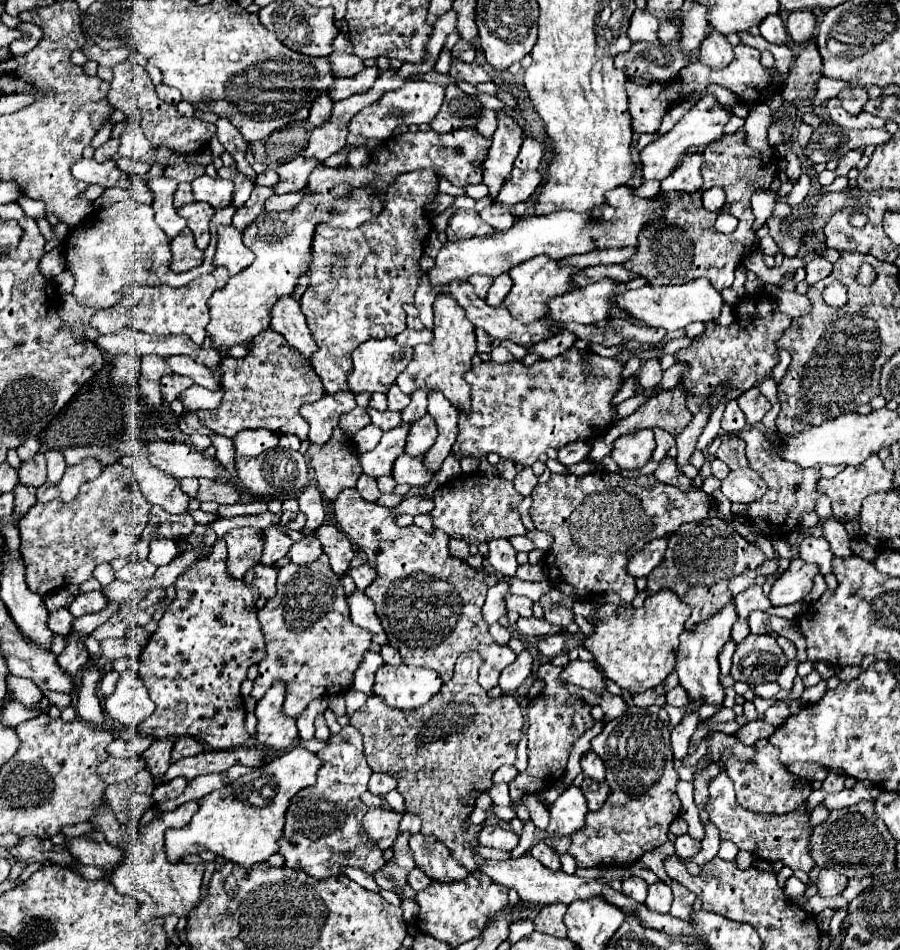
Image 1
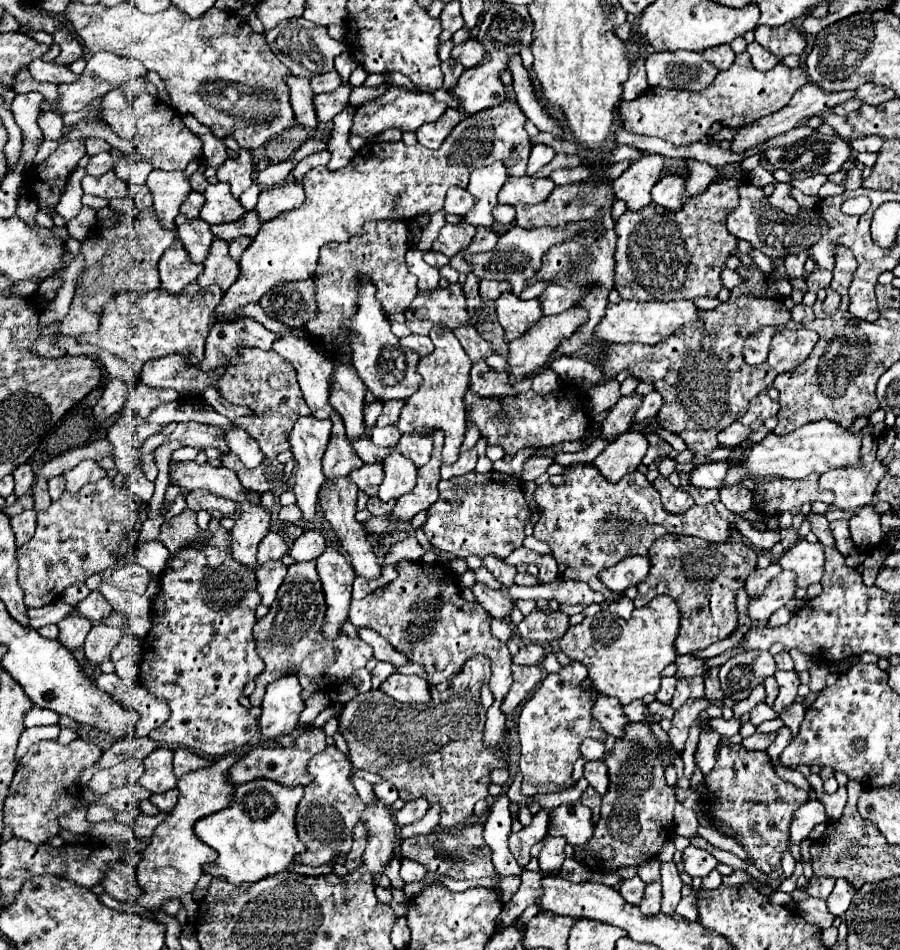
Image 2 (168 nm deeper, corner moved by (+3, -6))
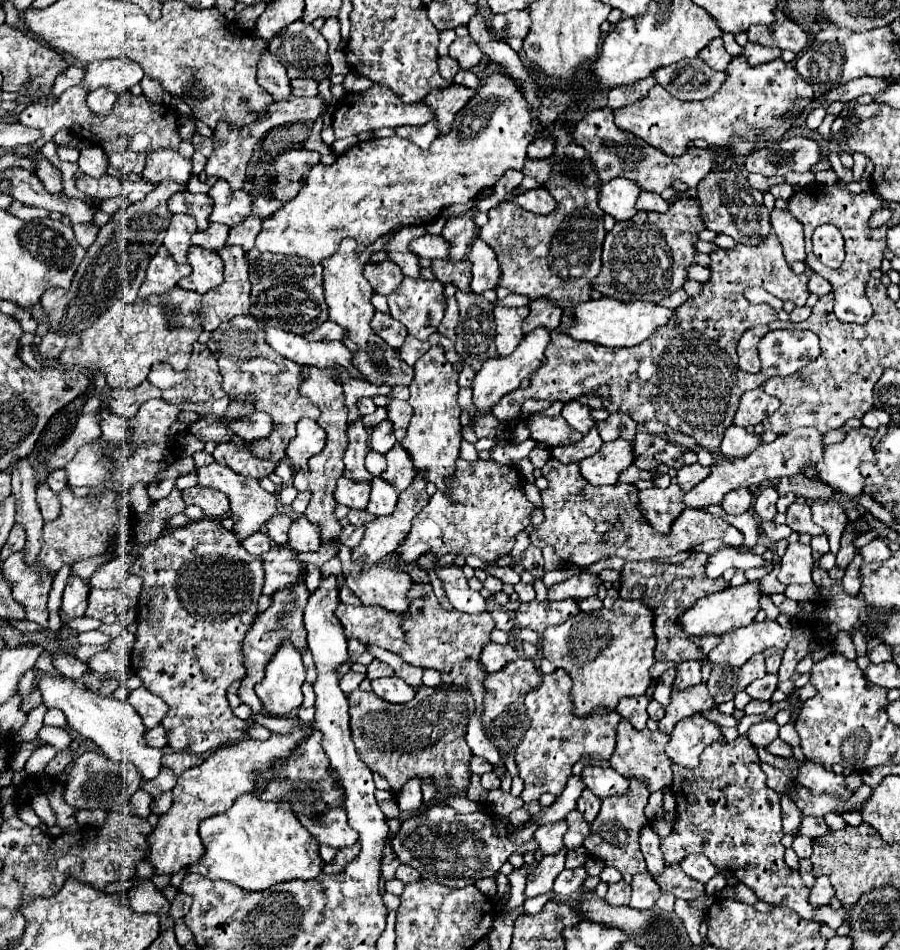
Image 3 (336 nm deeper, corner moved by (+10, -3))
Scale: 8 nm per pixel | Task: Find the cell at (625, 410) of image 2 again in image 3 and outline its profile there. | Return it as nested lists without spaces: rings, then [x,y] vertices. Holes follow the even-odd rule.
[[[593,427],[593,429],[589,431],[589,435],[585,435],[579,443],[575,443],[575,445],[565,445],[565,447],[563,447],[563,445],[553,447],[553,457],[555,457],[557,461],[561,461],[561,463],[571,463],[571,461],[579,463],[581,459],[595,455],[595,453],[599,451],[601,443],[603,443],[603,441],[601,441],[597,429]]]

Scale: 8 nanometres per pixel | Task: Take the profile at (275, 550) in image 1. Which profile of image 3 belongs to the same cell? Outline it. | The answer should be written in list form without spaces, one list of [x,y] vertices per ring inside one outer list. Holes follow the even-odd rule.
[[[253,533],[253,535],[247,537],[245,541],[241,541],[241,545],[243,545],[251,555],[261,555],[261,553],[269,551],[271,539],[269,539],[265,533]]]

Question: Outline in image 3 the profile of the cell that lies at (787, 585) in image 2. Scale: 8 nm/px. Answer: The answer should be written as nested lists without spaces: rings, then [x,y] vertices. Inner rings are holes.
[[[745,583],[741,587],[727,587],[719,593],[713,593],[709,597],[699,599],[691,609],[681,613],[677,617],[677,625],[683,633],[691,637],[705,637],[705,635],[725,635],[733,629],[749,625],[755,615],[759,613],[759,585],[757,583]]]

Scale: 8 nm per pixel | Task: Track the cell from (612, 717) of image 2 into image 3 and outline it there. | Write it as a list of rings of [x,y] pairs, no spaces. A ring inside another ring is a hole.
[[[621,719],[619,727],[617,727],[617,747],[611,757],[611,765],[617,773],[621,773],[627,779],[637,777],[637,779],[645,781],[645,785],[649,785],[649,793],[663,791],[665,787],[671,787],[671,783],[673,783],[671,761],[665,755],[667,741],[669,741],[669,735],[659,729],[655,733],[651,733],[649,729],[637,731],[627,719]]]

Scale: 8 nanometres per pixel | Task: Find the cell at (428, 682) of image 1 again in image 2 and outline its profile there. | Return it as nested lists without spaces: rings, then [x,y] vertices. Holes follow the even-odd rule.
[[[392,674],[382,684],[380,690],[388,696],[392,696],[398,702],[406,704],[426,704],[430,698],[430,686],[422,676],[404,676],[404,674]]]

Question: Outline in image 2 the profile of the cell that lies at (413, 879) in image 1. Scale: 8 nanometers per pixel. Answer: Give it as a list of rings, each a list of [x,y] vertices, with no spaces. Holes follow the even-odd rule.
[[[402,860],[402,868],[400,868],[400,876],[404,878],[404,882],[418,882],[422,880],[422,876],[426,874],[426,868],[416,864],[414,860]]]

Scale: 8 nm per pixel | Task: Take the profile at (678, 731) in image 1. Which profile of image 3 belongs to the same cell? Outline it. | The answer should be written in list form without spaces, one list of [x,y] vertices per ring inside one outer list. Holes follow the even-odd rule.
[[[697,683],[689,689],[673,689],[671,703],[665,707],[665,717],[659,721],[663,733],[671,733],[677,721],[699,713],[701,709],[711,709],[715,705],[705,683]]]

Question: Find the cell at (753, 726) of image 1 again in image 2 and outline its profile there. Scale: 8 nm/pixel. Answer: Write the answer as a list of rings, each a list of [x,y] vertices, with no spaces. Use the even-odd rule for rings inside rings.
[[[752,734],[750,738],[742,740],[742,746],[748,750],[768,750],[768,746],[774,742],[776,734]]]

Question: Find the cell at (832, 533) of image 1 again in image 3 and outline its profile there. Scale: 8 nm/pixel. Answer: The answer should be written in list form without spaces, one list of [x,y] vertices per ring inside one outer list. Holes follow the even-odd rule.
[[[791,503],[785,511],[787,517],[787,525],[797,531],[797,533],[809,533],[809,535],[821,535],[823,531],[819,529],[819,525],[813,523],[811,519],[811,509],[807,503]]]

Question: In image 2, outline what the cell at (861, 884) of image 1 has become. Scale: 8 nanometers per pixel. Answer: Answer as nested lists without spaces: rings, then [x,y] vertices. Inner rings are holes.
[[[836,880],[836,886],[834,886],[834,890],[832,890],[832,894],[828,896],[828,908],[830,908],[830,912],[834,914],[834,916],[842,916],[846,910],[848,910],[848,906],[850,906],[850,900],[852,900],[852,896],[856,894],[856,890],[846,882],[846,880]]]

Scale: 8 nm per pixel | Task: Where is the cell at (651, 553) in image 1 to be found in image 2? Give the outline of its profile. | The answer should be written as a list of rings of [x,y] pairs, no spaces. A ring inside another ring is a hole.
[[[628,556],[620,564],[600,572],[602,584],[606,584],[614,592],[624,592],[630,586],[638,586],[646,580],[650,570],[648,556]]]

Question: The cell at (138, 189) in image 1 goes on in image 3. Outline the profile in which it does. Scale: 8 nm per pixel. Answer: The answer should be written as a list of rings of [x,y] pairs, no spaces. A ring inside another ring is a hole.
[[[122,178],[121,185],[123,189],[122,194],[125,195],[129,201],[133,201],[133,203],[135,203],[135,201],[141,201],[141,199],[153,189],[153,185],[147,183],[147,181],[143,181],[143,179],[133,182]]]

